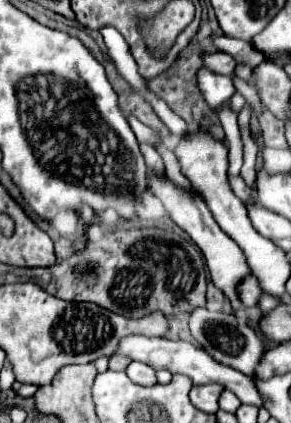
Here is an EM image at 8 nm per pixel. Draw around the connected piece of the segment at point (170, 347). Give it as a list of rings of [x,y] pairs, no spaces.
[[[129,335],[125,337],[121,343],[119,343],[119,349],[117,353],[121,355],[129,355],[131,359],[135,361],[143,361],[147,365],[151,365],[155,371],[159,369],[167,369],[171,371],[173,375],[185,375],[193,381],[193,385],[207,385],[207,383],[219,383],[223,385],[225,389],[231,389],[239,399],[241,403],[247,403],[247,405],[257,405],[257,407],[263,407],[263,401],[261,401],[261,395],[257,393],[255,389],[255,383],[227,367],[227,365],[219,365],[217,361],[211,361],[211,357],[207,357],[207,353],[201,349],[201,347],[195,347],[193,343],[187,343],[187,341],[169,341],[169,339],[159,339],[159,337],[143,337],[143,335]]]

